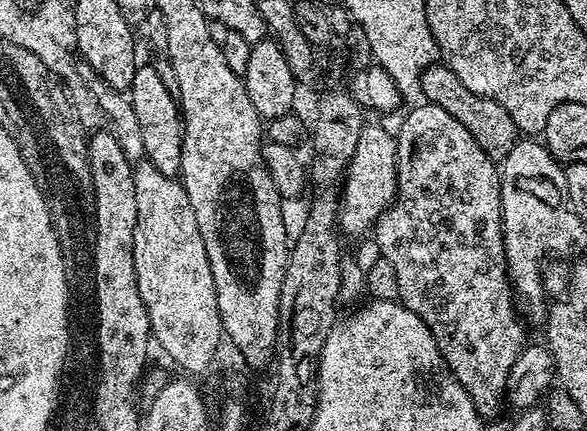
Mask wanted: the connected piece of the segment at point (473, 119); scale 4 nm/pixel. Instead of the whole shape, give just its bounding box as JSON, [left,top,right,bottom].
[420,62,518,162]

